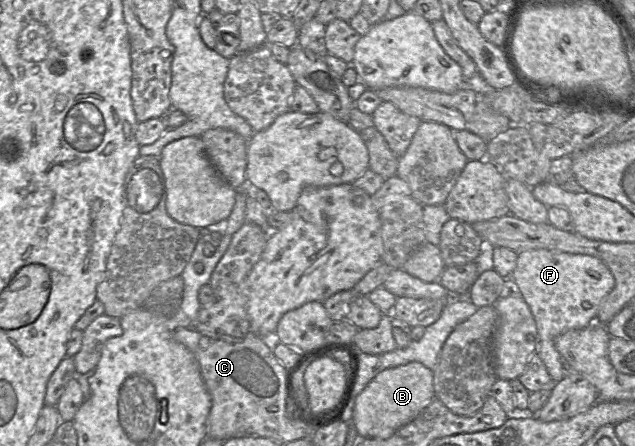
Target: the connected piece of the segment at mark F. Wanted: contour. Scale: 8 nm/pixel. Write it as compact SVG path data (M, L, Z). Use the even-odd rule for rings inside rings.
M530 249L518 253L509 283L512 291L525 300L535 319L539 357L553 381L562 380L565 377L562 356L554 340L568 330L582 329L596 321L602 300L615 285L613 274L601 259L592 255Z

